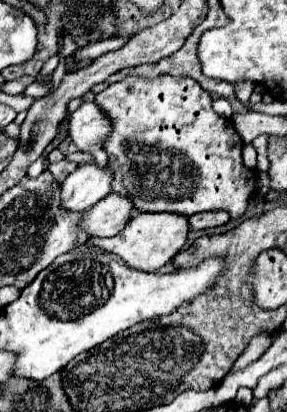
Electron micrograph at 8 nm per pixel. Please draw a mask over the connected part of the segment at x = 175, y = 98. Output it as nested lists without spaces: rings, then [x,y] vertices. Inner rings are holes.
[[[159,75],[153,79],[125,77],[95,97],[101,109],[113,117],[115,129],[105,141],[109,163],[115,171],[113,191],[133,199],[139,211],[151,213],[179,213],[191,217],[201,211],[227,211],[231,217],[241,217],[247,209],[247,199],[255,193],[255,171],[247,169],[241,161],[243,141],[234,133],[233,123],[219,117],[211,103],[211,95],[191,77]]]

